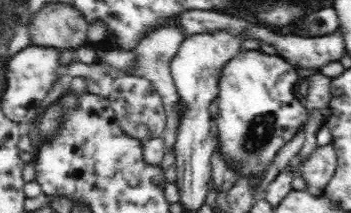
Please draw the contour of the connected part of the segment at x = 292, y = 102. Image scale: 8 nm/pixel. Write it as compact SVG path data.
M242 49L239 54L227 62L221 71L218 87L218 112L214 118L215 135L218 151L226 162L238 164L236 172L256 182L263 172L271 166L277 152L301 130L308 122L307 108L303 105L296 87L301 78L297 69L293 68L283 57L267 49Z

